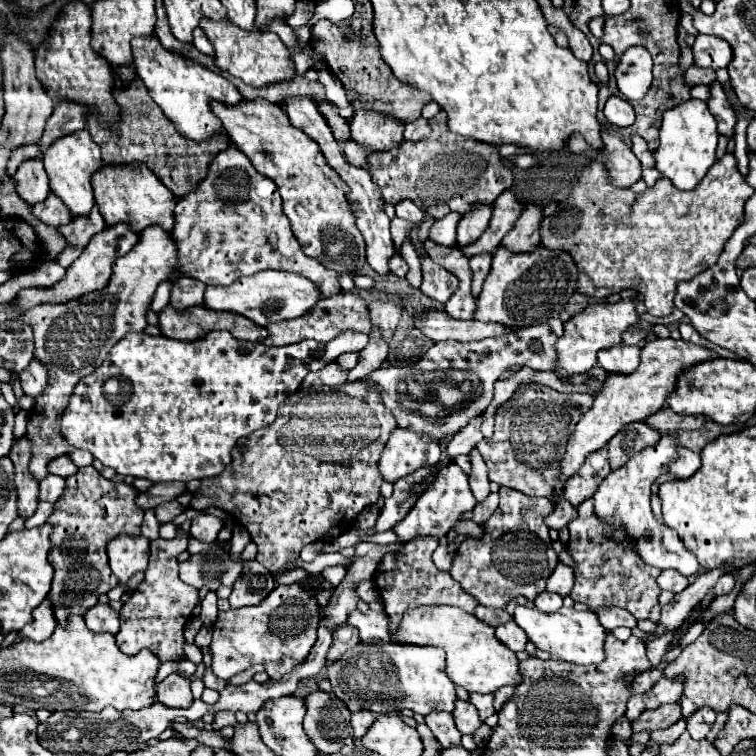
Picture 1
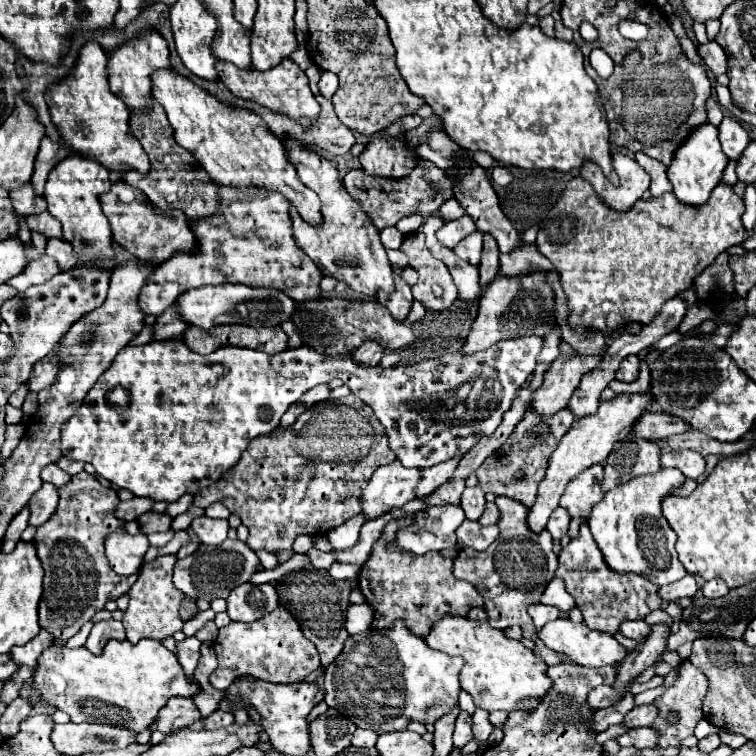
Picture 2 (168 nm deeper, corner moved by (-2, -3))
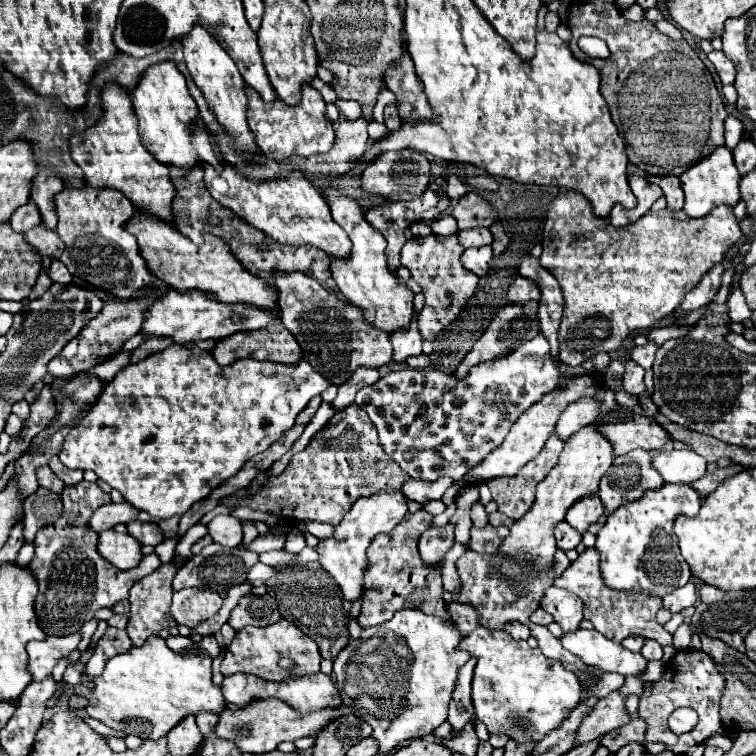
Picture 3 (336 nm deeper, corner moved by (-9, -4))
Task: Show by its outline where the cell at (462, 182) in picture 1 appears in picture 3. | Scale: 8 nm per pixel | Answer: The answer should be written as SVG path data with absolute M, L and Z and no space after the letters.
M429 188L421 198L411 200L411 202L385 202L385 206L373 208L367 212L367 222L383 234L383 238L387 240L387 266L391 268L391 272L397 272L397 268L401 266L399 260L399 248L403 248L405 244L405 228L409 226L409 222L415 220L417 214L437 206L439 196Z

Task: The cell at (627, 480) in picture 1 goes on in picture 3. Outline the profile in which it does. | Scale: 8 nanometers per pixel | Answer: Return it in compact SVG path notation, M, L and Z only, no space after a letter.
M665 484L661 490L645 492L641 500L625 504L609 514L595 542L595 550L601 556L603 582L613 590L645 592L659 598L685 586L691 578L691 570L679 552L673 522L681 514L697 516L699 508L701 502L689 486Z

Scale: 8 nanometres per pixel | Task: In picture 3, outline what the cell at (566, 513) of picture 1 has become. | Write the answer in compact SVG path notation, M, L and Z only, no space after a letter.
M561 522L557 524L555 528L555 538L557 538L557 548L559 550L573 550L579 546L581 542L581 534L575 532L575 528L571 528L567 522Z

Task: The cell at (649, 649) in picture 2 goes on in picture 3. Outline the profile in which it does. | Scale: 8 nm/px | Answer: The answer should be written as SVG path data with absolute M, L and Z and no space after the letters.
M611 692L607 698L599 700L593 706L593 710L583 718L573 746L581 746L585 742L601 738L601 736L609 734L611 730L617 730L623 724L627 724L629 716L627 716L623 702L625 702L625 698L619 692Z

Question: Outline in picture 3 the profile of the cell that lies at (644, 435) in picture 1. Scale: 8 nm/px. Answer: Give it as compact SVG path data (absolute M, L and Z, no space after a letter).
M633 450L625 454L621 460L615 458L607 476L603 476L599 486L599 498L607 512L615 512L615 508L639 500L643 492L651 488L661 488L663 478L651 466L651 456L647 450Z

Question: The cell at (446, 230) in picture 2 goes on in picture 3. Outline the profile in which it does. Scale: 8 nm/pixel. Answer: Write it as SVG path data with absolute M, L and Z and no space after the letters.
M471 228L471 230L459 232L459 244L463 248L479 248L479 246L487 246L491 242L493 242L493 236L491 236L489 228Z

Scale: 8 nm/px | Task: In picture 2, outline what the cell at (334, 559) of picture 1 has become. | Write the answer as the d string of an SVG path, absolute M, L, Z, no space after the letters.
M236 539L236 547L234 549L226 549L226 547L208 547L208 545L200 545L198 551L194 551L192 555L188 555L182 561L176 561L174 565L174 585L188 597L194 599L226 599L230 595L230 591L242 583L246 583L254 573L258 573L260 569L260 559L258 555L242 541Z

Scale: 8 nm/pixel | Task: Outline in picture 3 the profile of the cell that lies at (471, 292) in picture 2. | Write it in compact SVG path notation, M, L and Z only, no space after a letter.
M447 212L447 214L443 214L443 216L439 216L437 220L433 220L431 222L431 230L433 230L433 234L453 234L453 232L457 232L457 222L455 222L455 218Z

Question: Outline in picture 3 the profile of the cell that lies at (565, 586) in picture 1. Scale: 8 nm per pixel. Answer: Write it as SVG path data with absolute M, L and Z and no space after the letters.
M547 588L541 598L541 608L553 616L563 632L573 632L583 620L583 602L561 588Z

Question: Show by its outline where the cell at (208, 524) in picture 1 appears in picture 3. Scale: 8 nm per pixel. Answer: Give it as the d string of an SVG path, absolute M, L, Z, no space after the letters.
M215 516L209 522L209 536L213 538L213 542L217 542L221 546L235 548L235 546L243 544L241 520L237 520L235 516Z

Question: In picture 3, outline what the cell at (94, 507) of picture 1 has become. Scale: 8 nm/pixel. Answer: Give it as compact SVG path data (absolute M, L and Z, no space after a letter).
M83 480L77 486L65 488L61 516L53 524L41 528L35 536L35 556L29 562L29 568L39 584L39 594L35 598L37 624L47 636L67 636L77 632L83 622L91 620L99 608L109 608L115 602L127 598L135 582L159 568L157 554L145 556L137 568L127 572L111 566L99 556L99 536L87 528L87 520L99 506L107 502L111 502L109 494L105 494L93 482Z

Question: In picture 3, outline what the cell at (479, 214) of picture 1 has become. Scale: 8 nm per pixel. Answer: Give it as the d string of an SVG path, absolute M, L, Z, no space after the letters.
M481 246L481 248L469 248L461 254L461 264L463 268L467 268L469 272L477 274L477 276L485 276L491 268L491 260L493 260L493 250L491 246Z

